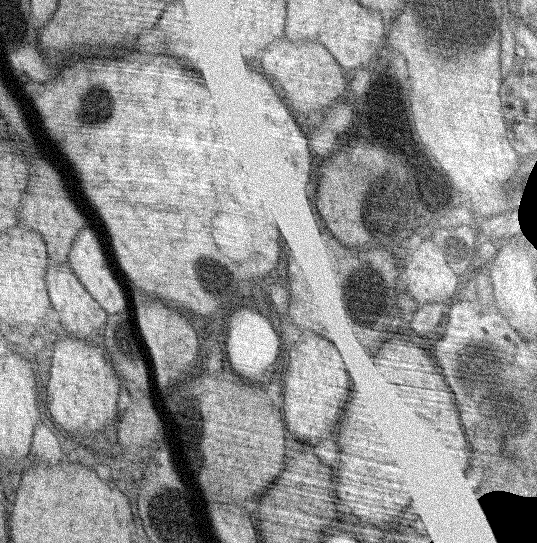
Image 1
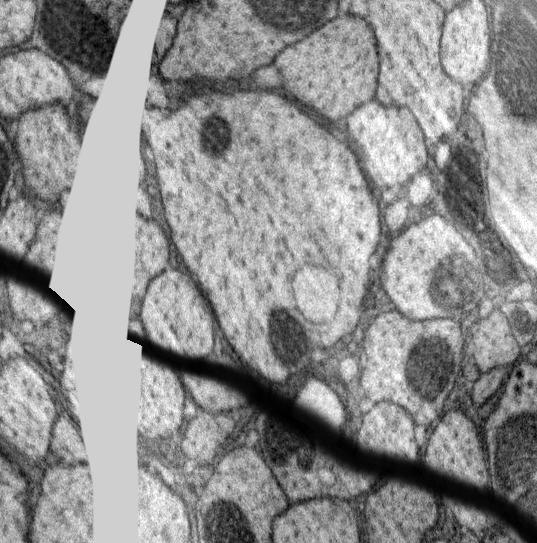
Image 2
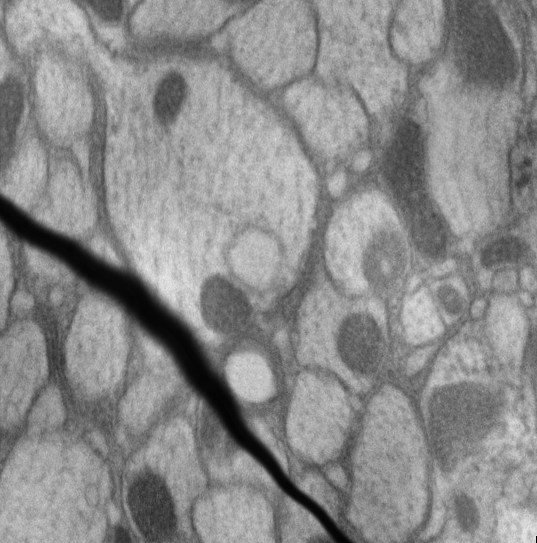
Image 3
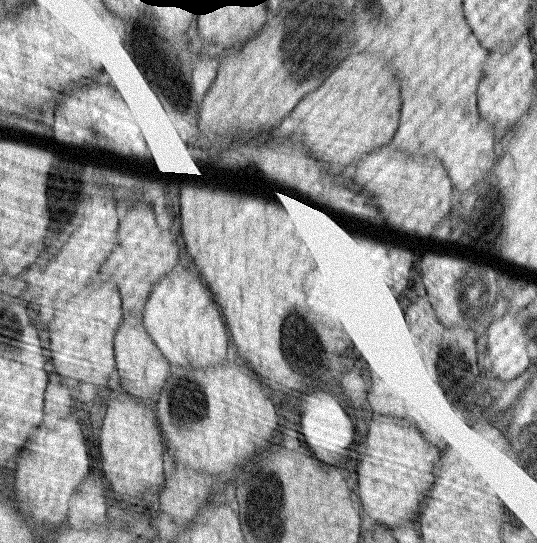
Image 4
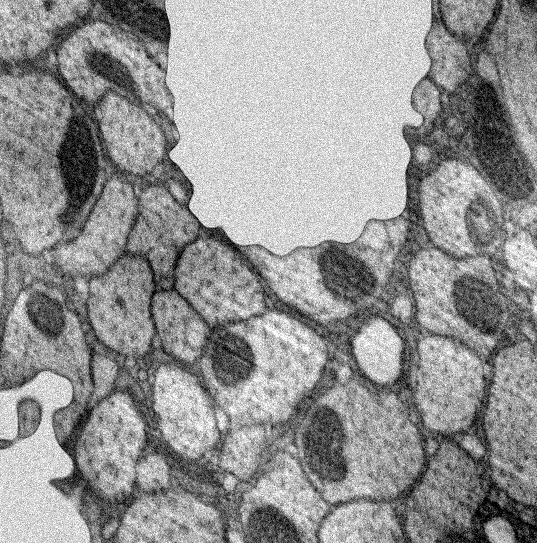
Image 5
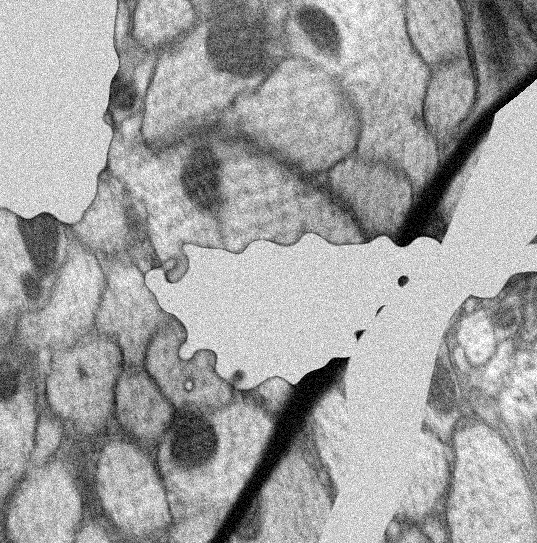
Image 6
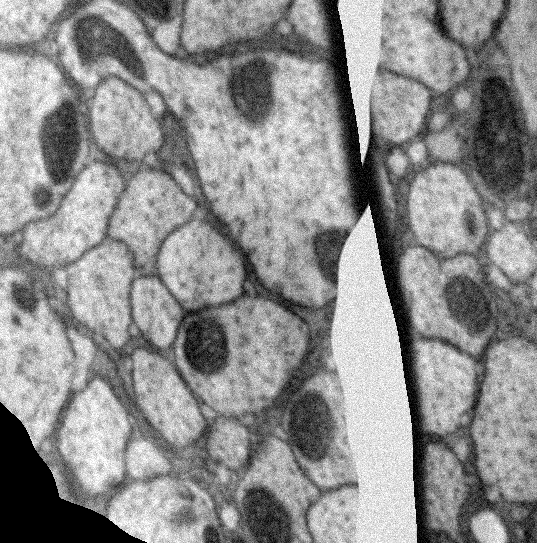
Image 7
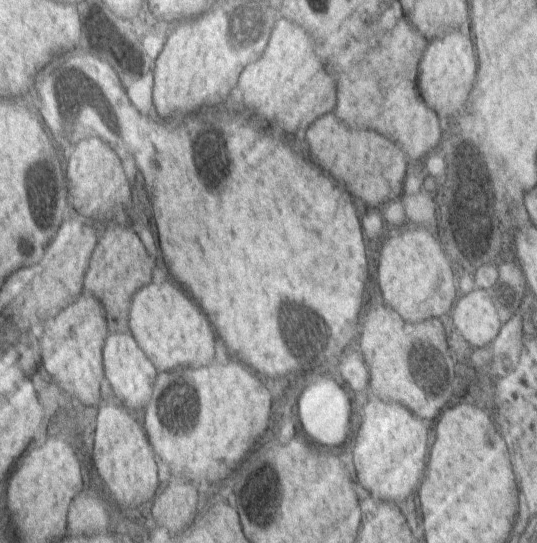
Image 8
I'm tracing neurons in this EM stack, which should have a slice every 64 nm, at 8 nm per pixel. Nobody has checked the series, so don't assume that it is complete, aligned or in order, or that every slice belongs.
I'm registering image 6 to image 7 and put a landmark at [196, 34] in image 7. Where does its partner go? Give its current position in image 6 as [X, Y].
[154, 129]

